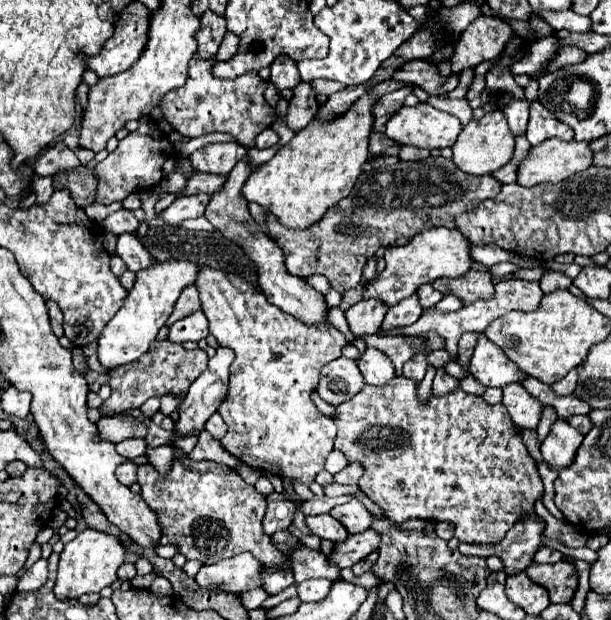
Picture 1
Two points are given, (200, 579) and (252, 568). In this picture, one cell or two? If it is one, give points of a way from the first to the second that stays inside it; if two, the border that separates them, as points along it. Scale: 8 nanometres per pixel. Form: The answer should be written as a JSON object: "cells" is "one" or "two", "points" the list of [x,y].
{"cells":"one","points":[[226,572]]}

